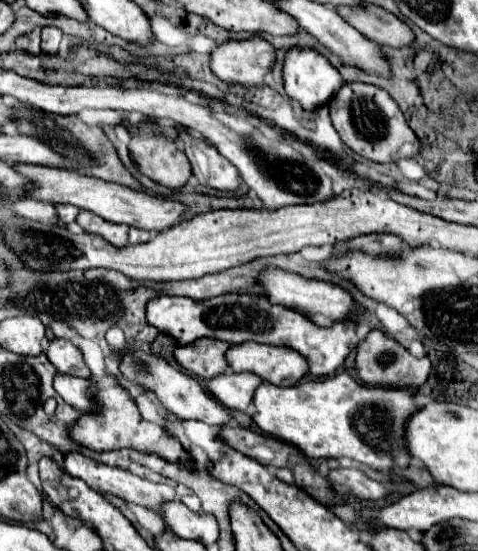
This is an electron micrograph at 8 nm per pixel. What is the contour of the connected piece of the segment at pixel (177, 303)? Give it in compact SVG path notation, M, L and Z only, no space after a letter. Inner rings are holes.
M228 293L228 295L212 297L208 301L160 295L148 303L146 315L148 315L148 323L172 335L180 345L190 345L200 337L212 337L226 341L230 345L238 345L242 341L256 341L278 347L292 347L294 351L304 355L304 359L308 361L308 371L314 377L334 373L344 363L352 347L358 345L354 321L338 321L332 327L324 329L314 325L308 317L296 311L290 311L280 305L272 305L262 295L250 297L250 295Z

